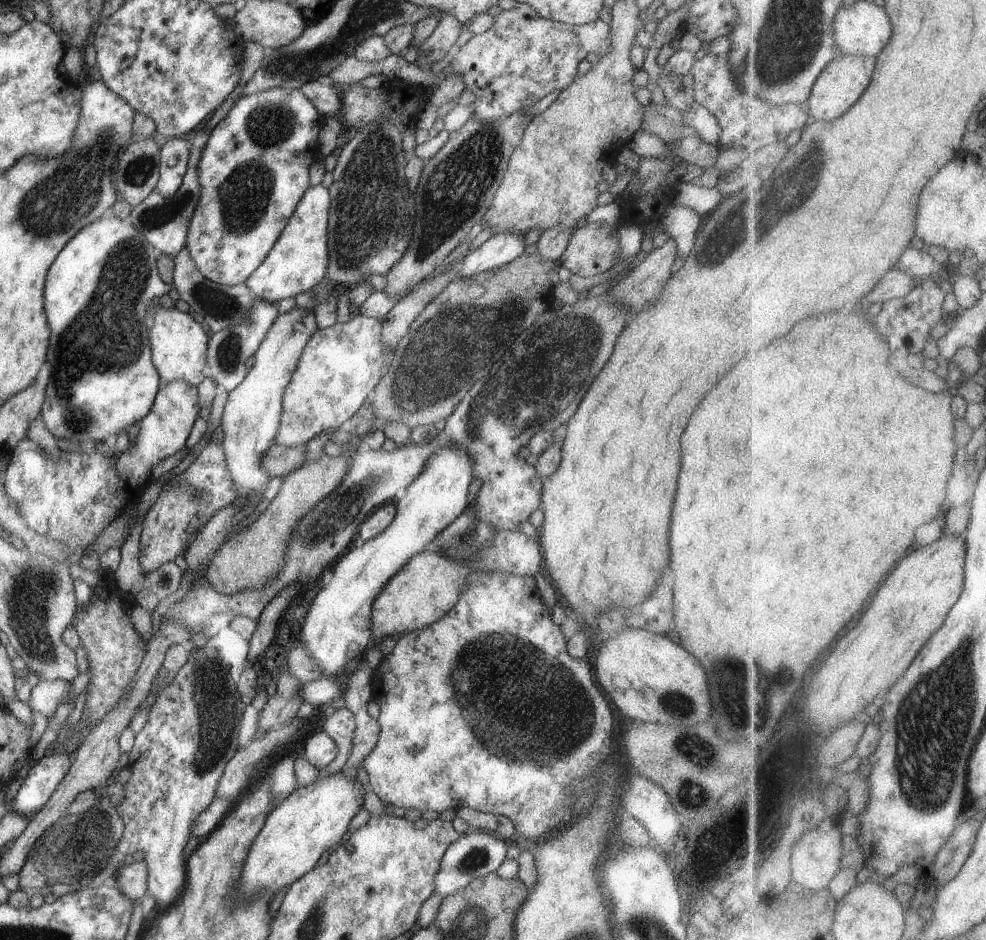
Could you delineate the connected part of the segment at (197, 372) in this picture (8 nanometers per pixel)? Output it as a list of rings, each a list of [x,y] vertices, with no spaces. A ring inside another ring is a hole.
[[[160,308],[154,314],[154,326],[150,328],[150,344],[152,344],[152,364],[166,384],[174,380],[184,380],[197,386],[204,380],[204,366],[207,364],[208,334],[202,324],[198,323],[188,312],[172,308]]]

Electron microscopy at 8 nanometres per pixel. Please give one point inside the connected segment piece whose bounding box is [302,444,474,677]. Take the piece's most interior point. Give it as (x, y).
(338, 628)

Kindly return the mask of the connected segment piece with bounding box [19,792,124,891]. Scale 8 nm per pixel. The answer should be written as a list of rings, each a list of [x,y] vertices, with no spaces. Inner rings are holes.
[[[104,792],[100,802],[96,806],[92,806],[90,810],[77,815],[68,814],[64,818],[60,818],[57,826],[52,826],[44,831],[44,834],[36,840],[37,843],[32,846],[24,866],[20,869],[19,885],[22,888],[43,891],[46,886],[51,886],[57,881],[70,885],[81,883],[81,880],[85,880],[85,878],[92,880],[108,865],[112,853],[118,847],[118,842],[123,832],[124,823],[118,816],[116,807]]]

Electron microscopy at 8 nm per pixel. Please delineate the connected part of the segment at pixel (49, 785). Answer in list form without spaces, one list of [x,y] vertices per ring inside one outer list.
[[[60,752],[54,756],[44,755],[41,760],[32,764],[10,804],[11,810],[24,816],[32,816],[34,812],[39,811],[70,770],[71,759],[72,756],[67,752]]]

